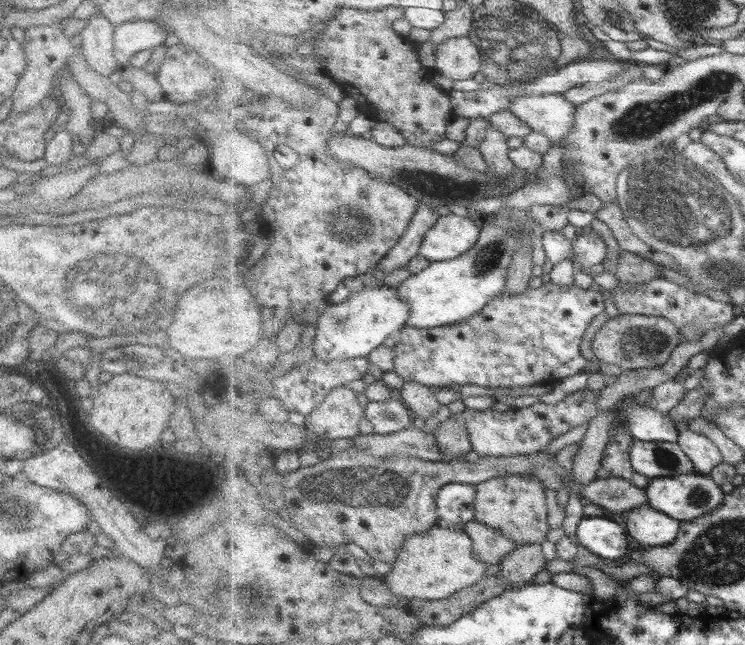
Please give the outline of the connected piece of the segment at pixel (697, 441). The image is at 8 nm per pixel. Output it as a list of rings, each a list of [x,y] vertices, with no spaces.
[[[685,427],[681,431],[679,443],[694,461],[698,473],[710,475],[716,466],[725,461],[716,442],[704,433]]]

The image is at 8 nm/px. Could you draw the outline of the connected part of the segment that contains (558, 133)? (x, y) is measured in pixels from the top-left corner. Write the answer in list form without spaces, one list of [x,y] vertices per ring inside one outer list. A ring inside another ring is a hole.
[[[526,94],[518,95],[510,110],[549,140],[562,141],[576,127],[579,105],[563,94]]]

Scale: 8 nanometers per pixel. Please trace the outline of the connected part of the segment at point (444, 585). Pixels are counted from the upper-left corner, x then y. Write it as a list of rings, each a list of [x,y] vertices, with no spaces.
[[[439,525],[426,532],[412,535],[408,539],[404,550],[400,553],[400,559],[393,564],[394,569],[386,576],[392,592],[398,594],[398,596],[410,598],[410,600],[421,598],[437,601],[450,599],[456,592],[463,591],[465,588],[480,582],[480,580],[486,577],[489,565],[488,562],[479,560],[475,556],[475,540],[466,530],[457,531],[447,525]]]

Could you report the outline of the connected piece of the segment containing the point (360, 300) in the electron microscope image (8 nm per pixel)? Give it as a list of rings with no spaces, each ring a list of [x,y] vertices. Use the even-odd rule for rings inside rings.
[[[376,286],[364,288],[343,304],[336,304],[319,319],[316,338],[312,345],[314,356],[324,362],[332,360],[369,358],[390,336],[398,335],[410,322],[412,306],[400,294],[398,286]]]

